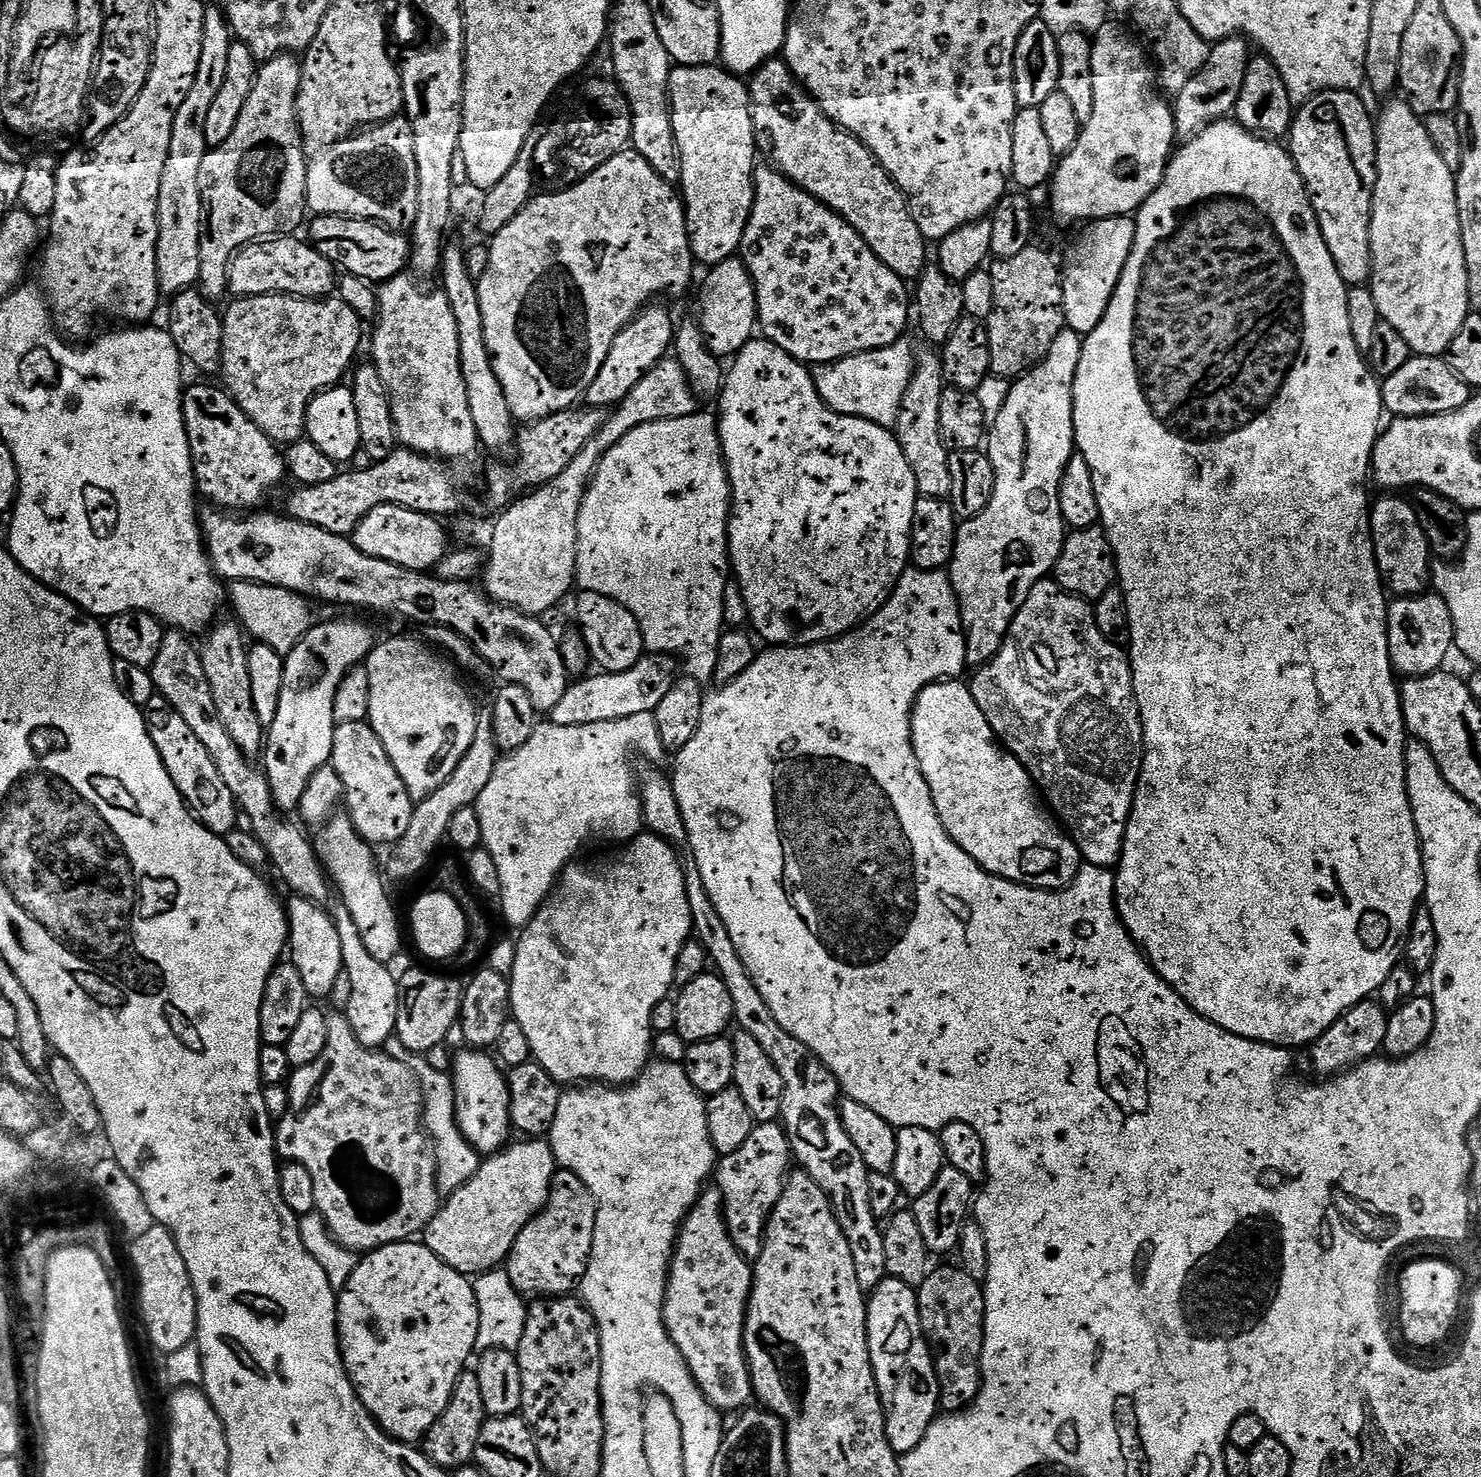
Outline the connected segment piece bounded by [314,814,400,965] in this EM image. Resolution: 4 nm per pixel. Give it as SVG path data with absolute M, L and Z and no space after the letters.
M347 814L333 815L327 824L319 829L320 837L315 837L316 853L330 877L339 899L350 910L350 918L354 918L354 926L362 934L362 942L366 942L366 950L378 958L378 962L391 965L392 959L400 952L400 920L396 917L396 908L384 889L385 877L381 865L372 861L373 845L360 837L358 830L352 825Z

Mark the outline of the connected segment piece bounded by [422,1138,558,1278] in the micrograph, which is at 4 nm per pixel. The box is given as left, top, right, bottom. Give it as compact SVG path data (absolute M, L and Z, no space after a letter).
M524 1138L519 1141L521 1144L515 1144L515 1142L509 1143L507 1146L500 1149L498 1152L493 1152L481 1163L480 1169L474 1174L474 1178L470 1178L465 1182L461 1188L457 1188L455 1192L451 1193L441 1203L439 1210L436 1212L435 1218L428 1223L427 1228L422 1233L423 1244L430 1249L442 1262L446 1262L446 1266L450 1266L454 1270L458 1270L463 1276L469 1278L475 1278L480 1275L481 1272L490 1272L499 1269L501 1265L507 1261L510 1250L514 1246L514 1242L518 1238L518 1234L522 1234L522 1230L528 1223L534 1219L537 1214L544 1208L545 1202L548 1200L550 1194L550 1186L552 1185L552 1179L554 1174L558 1171L558 1165L554 1154L552 1153L551 1143L544 1138Z

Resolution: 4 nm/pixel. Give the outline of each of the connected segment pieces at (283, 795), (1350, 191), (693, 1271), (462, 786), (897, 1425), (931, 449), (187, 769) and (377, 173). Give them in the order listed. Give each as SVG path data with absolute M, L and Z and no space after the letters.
M332 620L329 624L313 623L292 652L284 656L282 698L278 698L278 714L274 714L274 722L267 725L262 753L262 764L268 774L270 790L281 814L295 813L302 802L306 786L310 786L310 778L321 775L322 770L329 767L337 726L334 718L334 694L338 694L338 686L344 675L351 668L363 665L373 647L372 632L366 625L359 624L356 620Z
M1320 92L1310 100L1299 105L1298 111L1293 115L1290 135L1286 140L1286 147L1292 154L1292 160L1296 163L1296 169L1304 180L1308 191L1308 197L1322 230L1322 238L1330 250L1330 258L1334 258L1334 266L1338 266L1338 274L1344 283L1349 286L1364 286L1372 279L1372 243L1370 242L1370 222L1372 221L1372 195L1376 189L1376 134L1374 116L1368 113L1368 108L1359 100L1356 92Z
M705 1187L676 1235L664 1295L664 1325L702 1394L724 1414L729 1414L735 1408L747 1409L754 1396L748 1359L744 1353L744 1315L752 1293L752 1270L753 1265L730 1238L724 1217L724 1199L719 1188Z
M483 707L476 717L474 742L463 756L462 762L454 770L454 774L430 795L419 801L412 810L409 829L392 846L391 856L384 864L384 872L389 881L404 882L418 875L430 862L440 844L443 845L450 824L450 819L462 808L473 807L486 790L487 783L496 769L500 751L494 738L493 710Z
M885 1278L867 1297L870 1362L874 1370L876 1389L881 1402L884 1403L886 1438L898 1454L914 1450L914 1446L918 1446L918 1442L926 1438L926 1430L930 1430L940 1408L940 1383L936 1377L936 1367L932 1361L932 1350L928 1338L922 1330L916 1294L917 1289L911 1288L906 1282Z
M928 352L919 357L910 386L906 390L906 398L902 398L900 413L896 419L896 441L902 446L902 454L906 454L906 462L910 462L910 470L914 470L914 482L920 496L948 500L950 497L950 462L949 450L942 442L942 430L938 430L938 417L942 415L942 394L946 387L944 365L941 357Z
M156 694L142 711L150 742L154 742L154 750L158 750L162 766L166 766L166 774L170 774L192 815L215 836L227 837L238 824L236 799L234 794L230 794L226 782L222 782L222 774L218 774L218 766L214 766L214 758L210 758L206 746L202 746L202 741L194 735L194 730L190 730L182 714L178 714L178 710L174 710L164 696Z
M407 115L393 116L391 120L386 120L383 124L375 125L347 140L338 142L332 148L324 149L308 165L306 190L308 191L306 208L313 217L349 216L355 220L375 220L376 223L393 230L411 230L416 225L416 219L418 218L418 162L414 160L414 130L410 126Z

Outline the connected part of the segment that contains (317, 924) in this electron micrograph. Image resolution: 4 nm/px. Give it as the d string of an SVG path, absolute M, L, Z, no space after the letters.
M292 896L289 901L286 904L286 911L290 962L298 966L298 974L302 974L302 983L306 986L309 997L328 998L334 990L334 982L344 970L342 938L338 938L336 922L332 919L331 913L321 904L315 904L301 896Z

